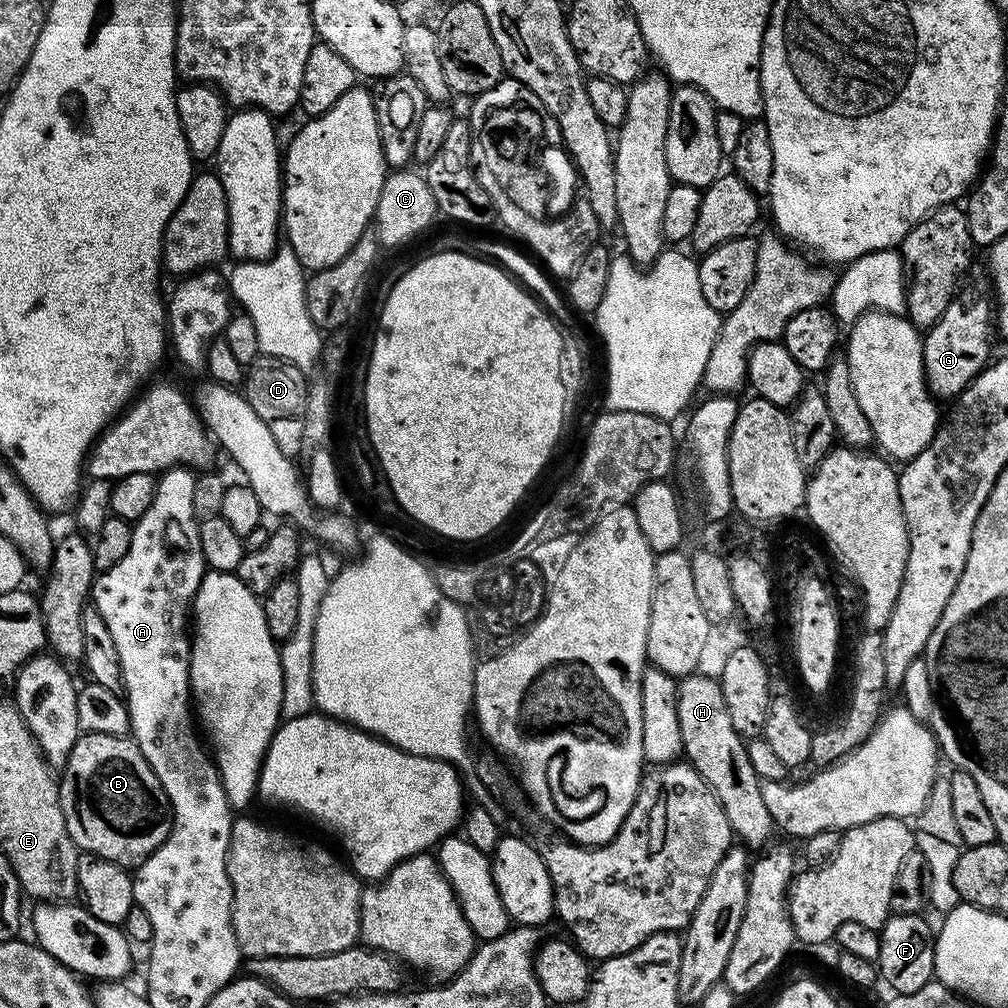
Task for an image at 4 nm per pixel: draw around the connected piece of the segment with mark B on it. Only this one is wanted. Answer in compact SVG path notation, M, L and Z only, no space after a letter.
M93 732L80 735L59 773L58 783L66 830L80 852L89 852L98 858L106 858L106 862L135 870L154 854L154 850L158 850L158 846L162 846L162 842L166 842L172 829L172 807L166 798L166 790L162 790L162 782L158 782L136 741L128 736Z

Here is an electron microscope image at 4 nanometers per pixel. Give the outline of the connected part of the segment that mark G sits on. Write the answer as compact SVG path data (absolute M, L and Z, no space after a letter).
M965 294L957 295L956 299L950 302L950 306L946 306L946 310L942 314L942 318L938 318L938 322L927 329L924 341L924 379L928 381L928 391L933 397L939 398L941 401L951 401L960 395L979 372L984 371L990 363L990 355L988 356L988 343L994 337L994 312L991 307L988 308L972 308L972 300Z

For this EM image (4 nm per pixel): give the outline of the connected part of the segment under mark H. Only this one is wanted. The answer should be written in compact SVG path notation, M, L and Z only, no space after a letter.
M693 674L683 677L676 689L676 709L678 710L678 726L682 726L683 755L687 763L692 765L698 774L710 786L710 790L718 798L722 810L732 827L732 835L745 849L763 849L773 839L774 825L770 818L770 810L766 810L766 798L762 798L760 775L750 766L750 754L745 737L734 730L734 722L730 722L730 714L726 710L726 698L722 698L719 679Z

